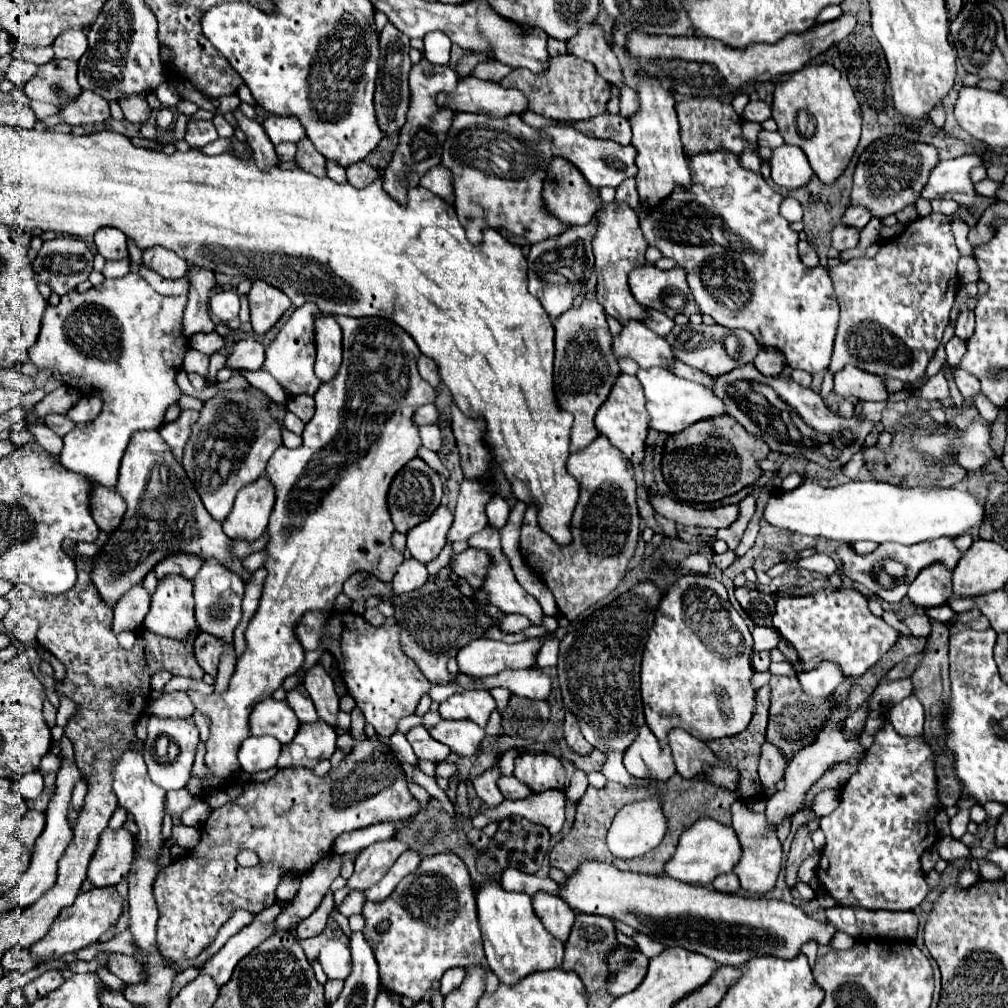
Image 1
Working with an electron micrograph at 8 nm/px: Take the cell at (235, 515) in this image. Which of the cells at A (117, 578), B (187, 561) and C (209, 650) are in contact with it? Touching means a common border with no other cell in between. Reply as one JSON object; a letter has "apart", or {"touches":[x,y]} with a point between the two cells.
{"A":{"touches":[224,532]},"B":"apart","C":"apart"}

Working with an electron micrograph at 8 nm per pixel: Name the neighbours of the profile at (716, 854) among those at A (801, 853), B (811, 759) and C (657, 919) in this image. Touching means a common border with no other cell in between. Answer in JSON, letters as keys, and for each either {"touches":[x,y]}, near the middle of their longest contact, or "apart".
{"A":"apart","B":"apart","C":{"touches":[685,882]}}

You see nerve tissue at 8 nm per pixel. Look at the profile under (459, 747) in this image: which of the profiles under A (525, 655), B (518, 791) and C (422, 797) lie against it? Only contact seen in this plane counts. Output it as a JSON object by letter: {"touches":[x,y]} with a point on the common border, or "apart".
{"A":"apart","B":"apart","C":"apart"}

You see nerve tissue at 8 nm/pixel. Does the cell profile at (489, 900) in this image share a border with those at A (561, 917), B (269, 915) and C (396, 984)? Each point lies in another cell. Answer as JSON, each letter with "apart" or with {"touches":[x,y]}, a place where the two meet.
{"A":{"touches":[542,924]},"B":"apart","C":{"touches":[479,928]}}

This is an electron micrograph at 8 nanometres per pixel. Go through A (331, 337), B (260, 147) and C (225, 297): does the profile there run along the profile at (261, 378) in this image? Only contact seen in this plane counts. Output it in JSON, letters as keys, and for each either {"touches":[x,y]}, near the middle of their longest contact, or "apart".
{"A":"apart","B":"apart","C":"apart"}

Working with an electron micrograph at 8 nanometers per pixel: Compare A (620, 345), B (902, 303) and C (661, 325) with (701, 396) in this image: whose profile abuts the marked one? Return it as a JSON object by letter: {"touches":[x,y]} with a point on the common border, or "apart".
{"A":{"touches":[655,366]},"B":"apart","C":"apart"}

